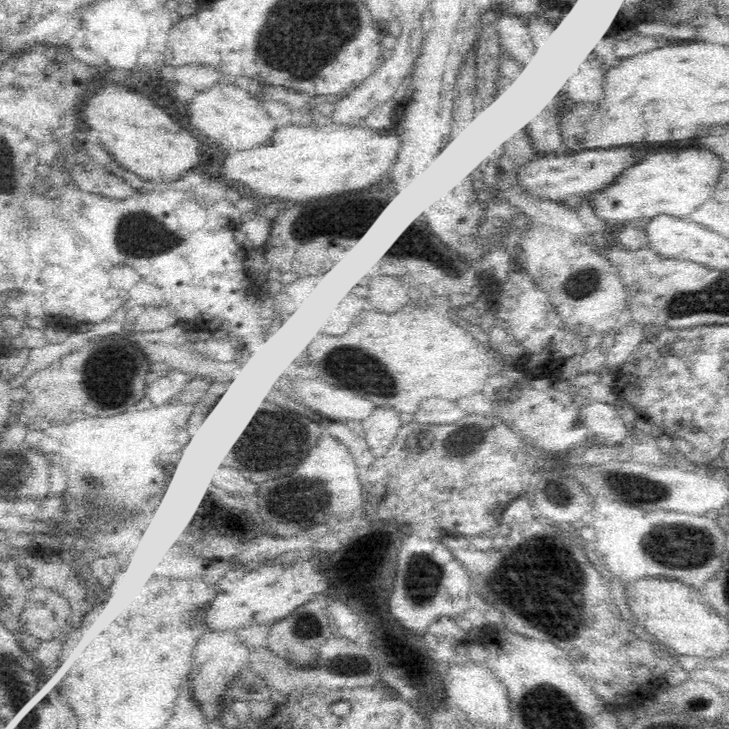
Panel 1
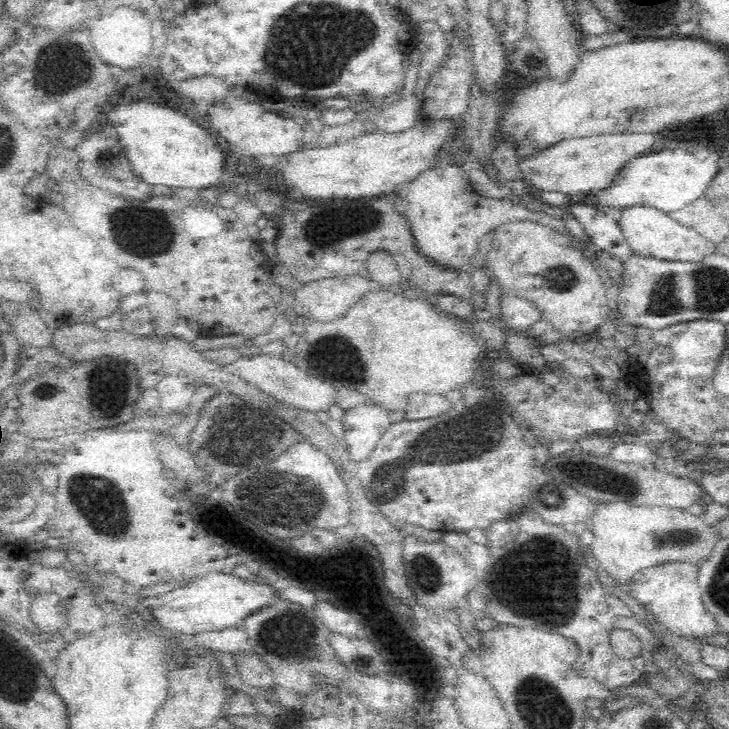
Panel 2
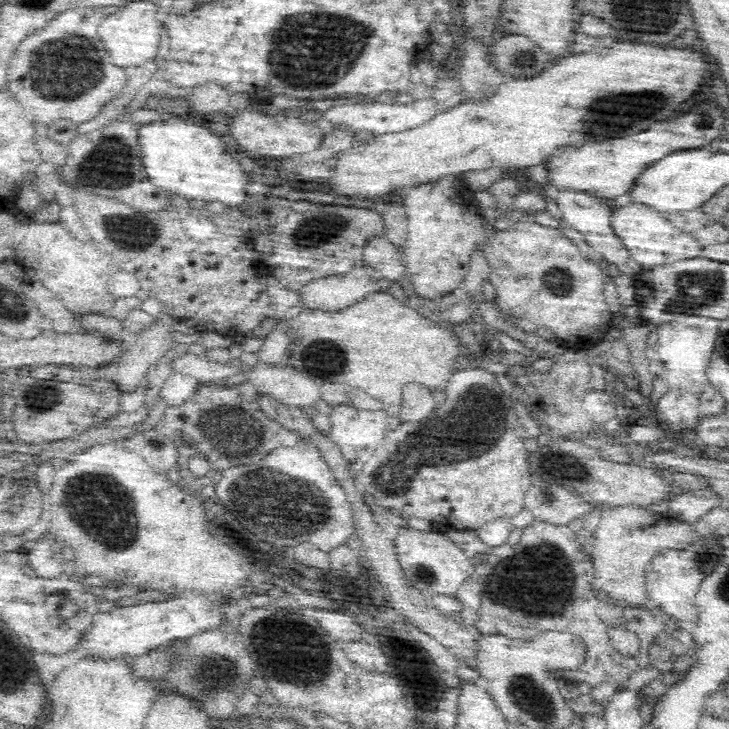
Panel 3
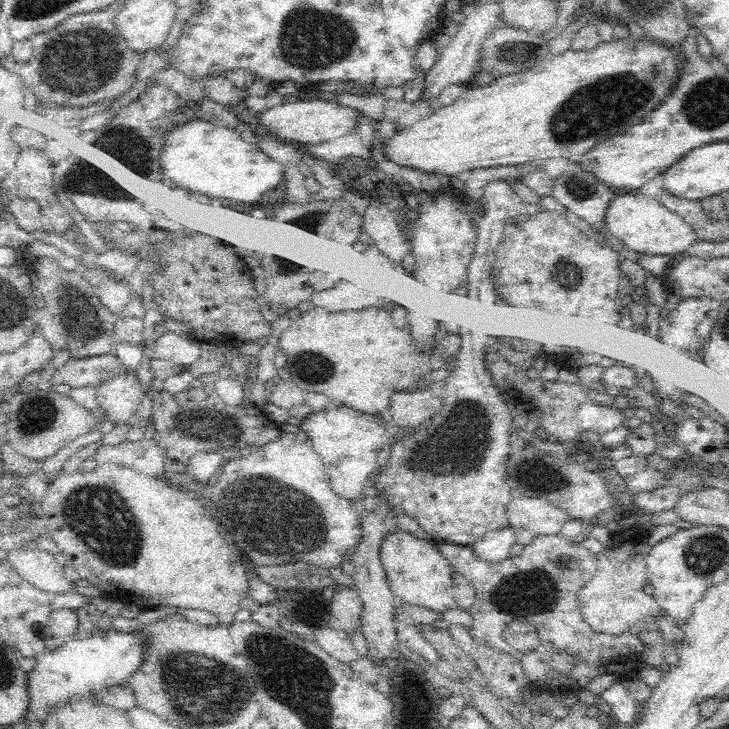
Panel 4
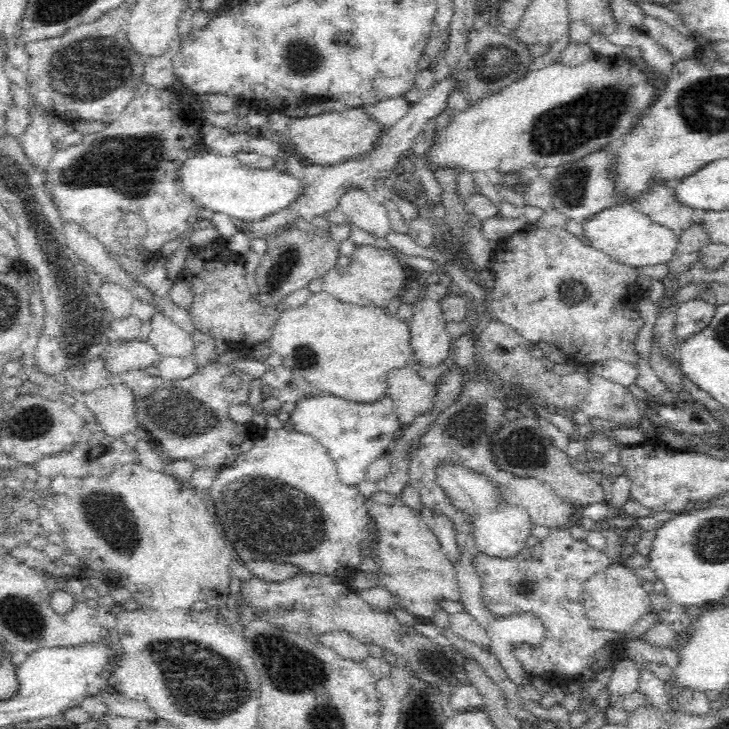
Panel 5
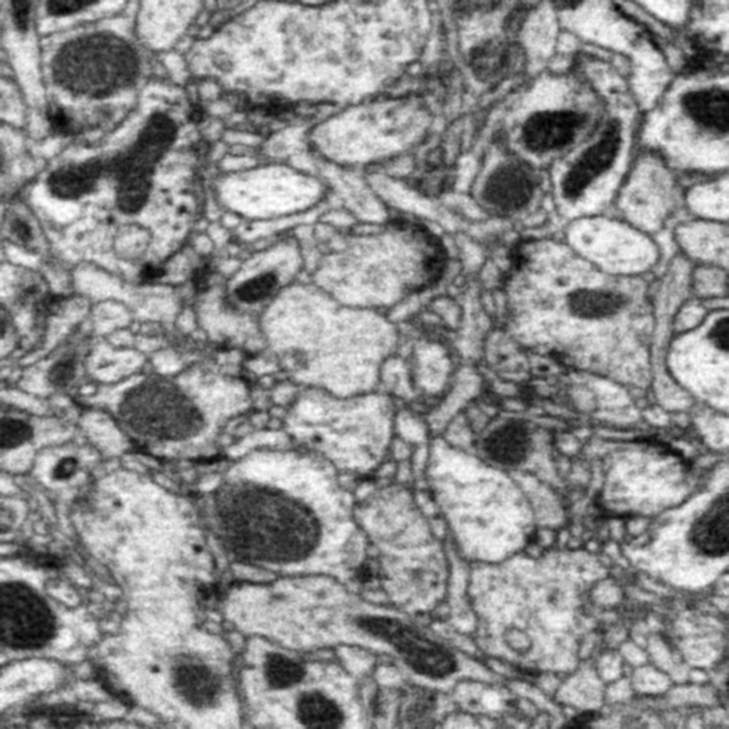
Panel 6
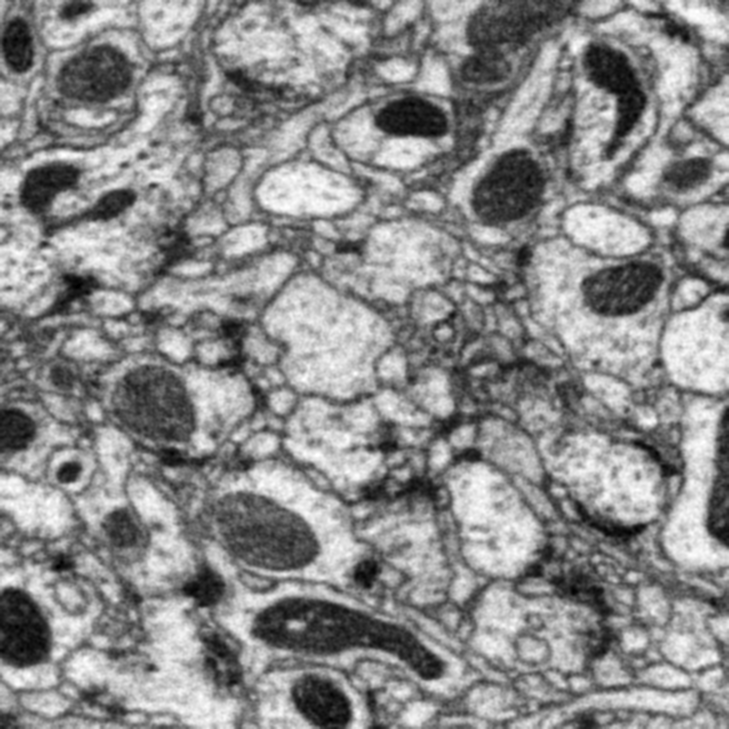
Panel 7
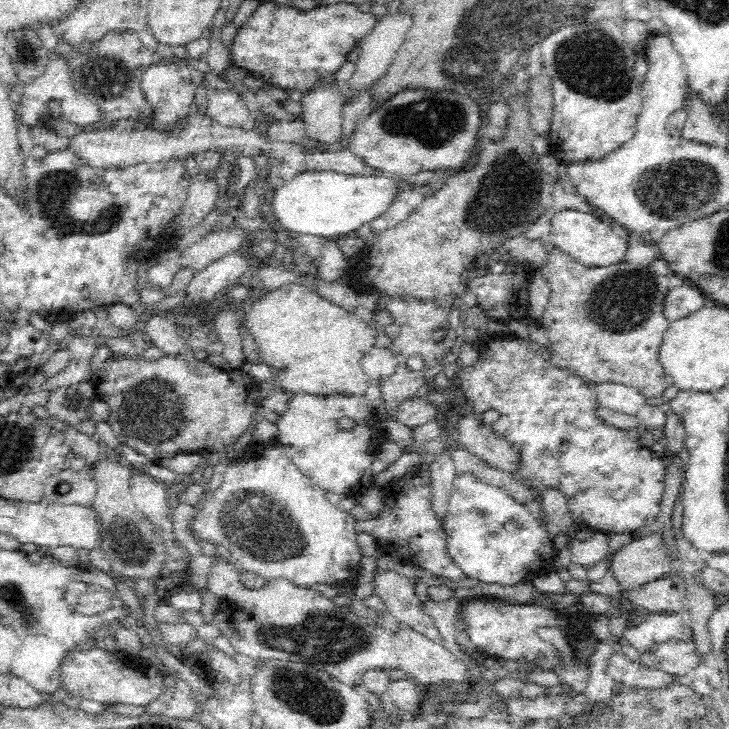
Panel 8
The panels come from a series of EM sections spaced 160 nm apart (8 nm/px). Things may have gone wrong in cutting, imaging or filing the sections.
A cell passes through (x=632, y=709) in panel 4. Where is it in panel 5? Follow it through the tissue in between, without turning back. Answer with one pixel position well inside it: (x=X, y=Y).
(x=625, y=680)

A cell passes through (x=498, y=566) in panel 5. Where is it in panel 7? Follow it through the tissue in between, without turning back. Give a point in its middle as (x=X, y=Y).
(x=572, y=617)

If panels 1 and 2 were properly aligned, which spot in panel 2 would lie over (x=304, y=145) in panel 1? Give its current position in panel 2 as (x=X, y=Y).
(x=316, y=149)

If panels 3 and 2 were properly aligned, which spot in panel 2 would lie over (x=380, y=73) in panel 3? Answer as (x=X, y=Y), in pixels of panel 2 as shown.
(x=380, y=73)

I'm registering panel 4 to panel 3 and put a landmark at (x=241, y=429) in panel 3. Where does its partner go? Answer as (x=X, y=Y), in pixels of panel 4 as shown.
(x=240, y=433)

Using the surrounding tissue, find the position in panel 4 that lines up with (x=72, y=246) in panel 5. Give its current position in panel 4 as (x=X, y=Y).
(x=71, y=249)

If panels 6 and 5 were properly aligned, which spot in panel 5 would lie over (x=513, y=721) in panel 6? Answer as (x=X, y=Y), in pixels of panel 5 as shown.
(x=525, y=725)

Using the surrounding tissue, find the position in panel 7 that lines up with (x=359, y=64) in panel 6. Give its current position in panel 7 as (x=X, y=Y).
(x=356, y=65)

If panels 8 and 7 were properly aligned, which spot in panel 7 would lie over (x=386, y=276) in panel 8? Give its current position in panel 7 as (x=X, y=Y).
(x=390, y=269)

